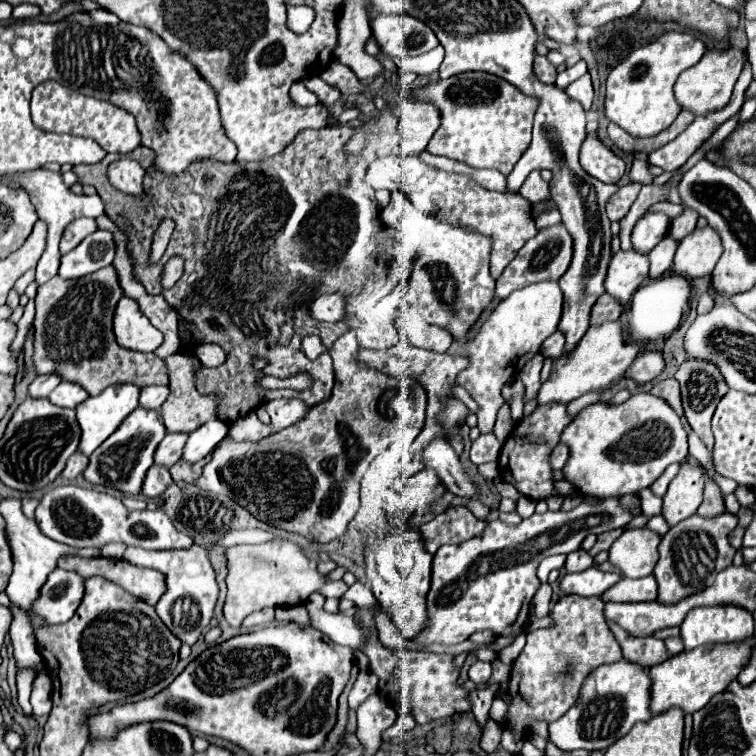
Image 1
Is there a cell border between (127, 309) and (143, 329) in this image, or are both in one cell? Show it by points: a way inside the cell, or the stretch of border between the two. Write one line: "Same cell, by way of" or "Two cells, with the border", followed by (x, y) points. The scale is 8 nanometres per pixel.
Same cell, by way of (134, 319)

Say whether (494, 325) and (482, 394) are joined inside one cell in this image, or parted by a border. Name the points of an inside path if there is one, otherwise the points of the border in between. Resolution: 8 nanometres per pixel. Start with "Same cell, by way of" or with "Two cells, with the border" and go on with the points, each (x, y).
Same cell, by way of (483, 353)

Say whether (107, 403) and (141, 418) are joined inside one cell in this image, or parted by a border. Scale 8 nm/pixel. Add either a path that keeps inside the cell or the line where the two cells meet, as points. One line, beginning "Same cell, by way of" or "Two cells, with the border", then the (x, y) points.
Two cells, with the border (89, 458), (116, 431), (124, 422), (124, 419), (127, 419), (128, 415), (131, 415), (132, 411), (135, 411), (139, 406)

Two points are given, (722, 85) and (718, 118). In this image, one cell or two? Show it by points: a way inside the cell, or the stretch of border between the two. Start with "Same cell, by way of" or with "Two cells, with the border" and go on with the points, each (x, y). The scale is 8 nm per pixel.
Two cells, with the border (695, 118), (707, 117), (712, 113), (717, 113), (730, 102), (733, 88), (744, 68), (742, 50)

